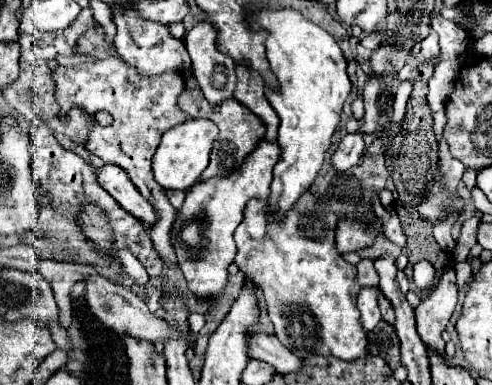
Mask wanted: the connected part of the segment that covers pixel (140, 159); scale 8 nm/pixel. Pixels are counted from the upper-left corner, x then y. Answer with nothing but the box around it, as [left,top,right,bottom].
[51,24,189,266]

